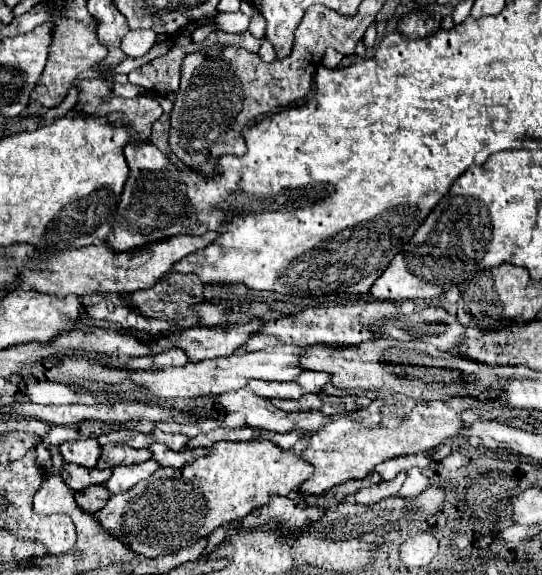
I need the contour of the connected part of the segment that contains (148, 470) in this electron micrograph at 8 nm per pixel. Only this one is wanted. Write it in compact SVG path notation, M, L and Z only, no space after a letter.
M146 460L146 462L134 464L134 466L114 466L112 476L104 486L112 494L120 494L120 492L126 492L128 488L132 488L134 484L138 484L140 480L148 478L150 474L154 474L156 470L158 470L158 464L154 460Z

